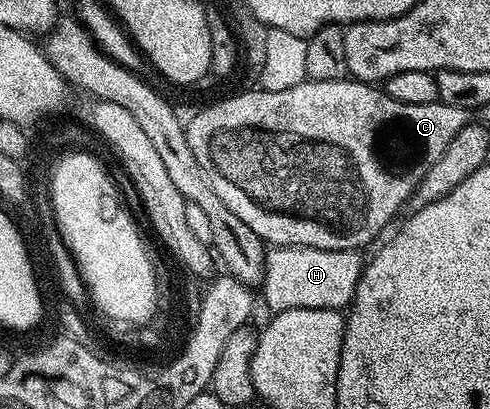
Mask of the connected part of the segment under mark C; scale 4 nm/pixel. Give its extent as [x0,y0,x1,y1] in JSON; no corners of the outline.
[185,80,468,251]

